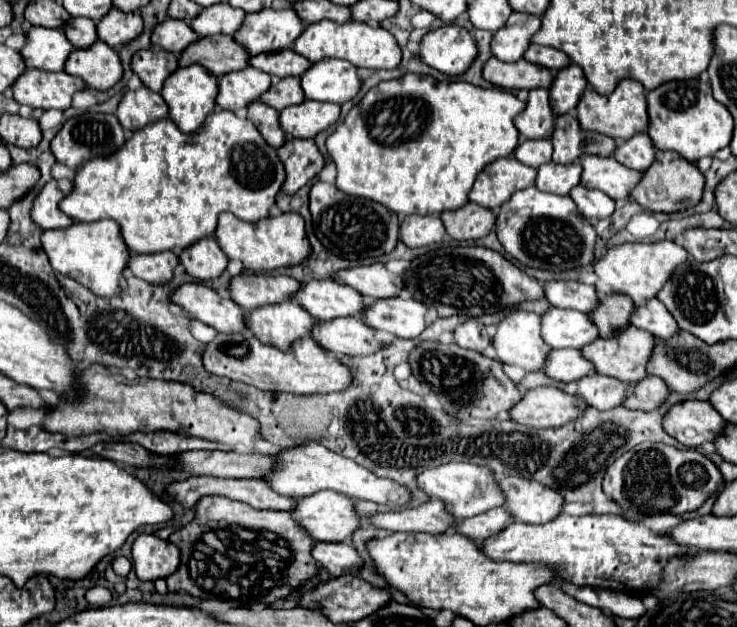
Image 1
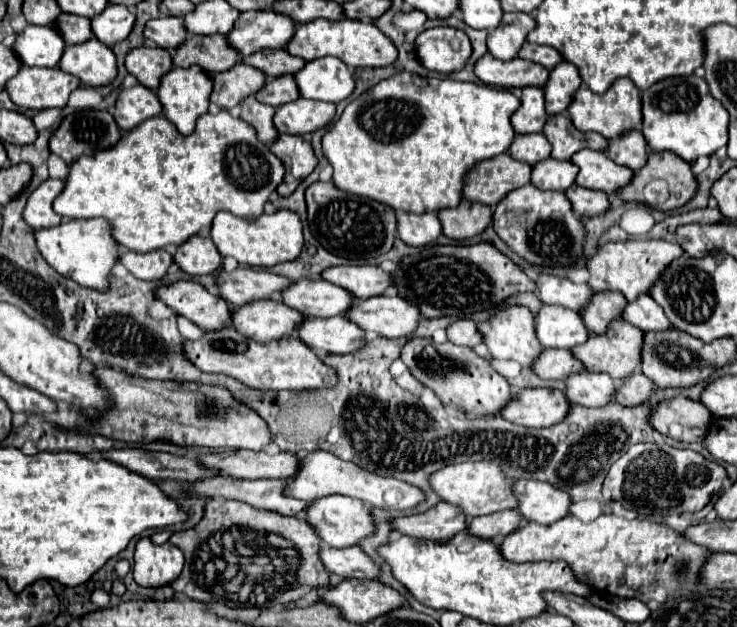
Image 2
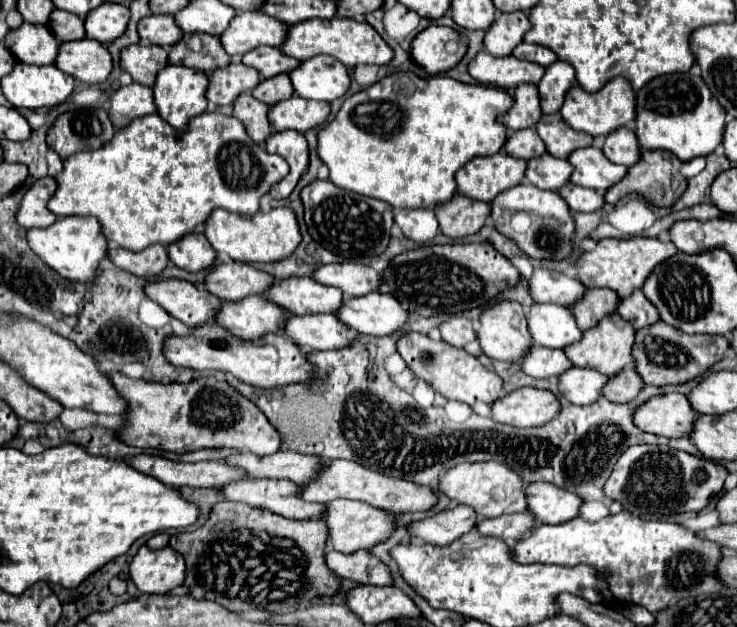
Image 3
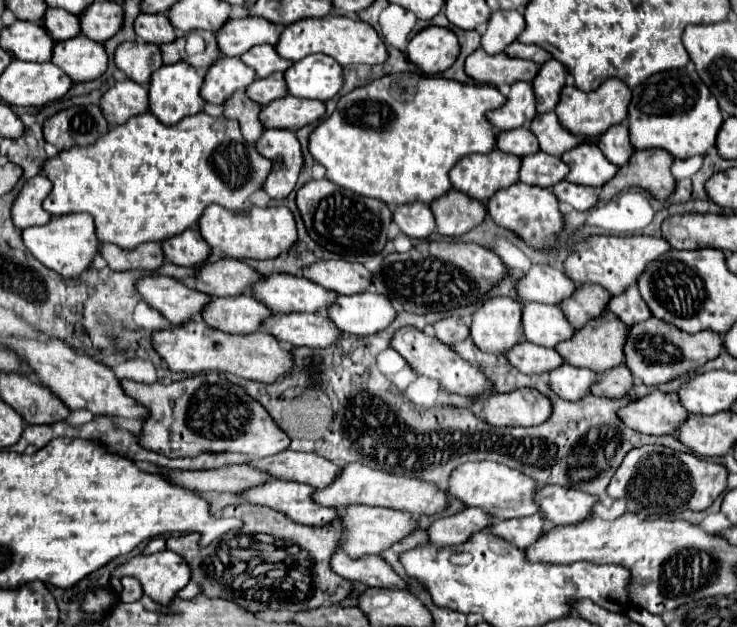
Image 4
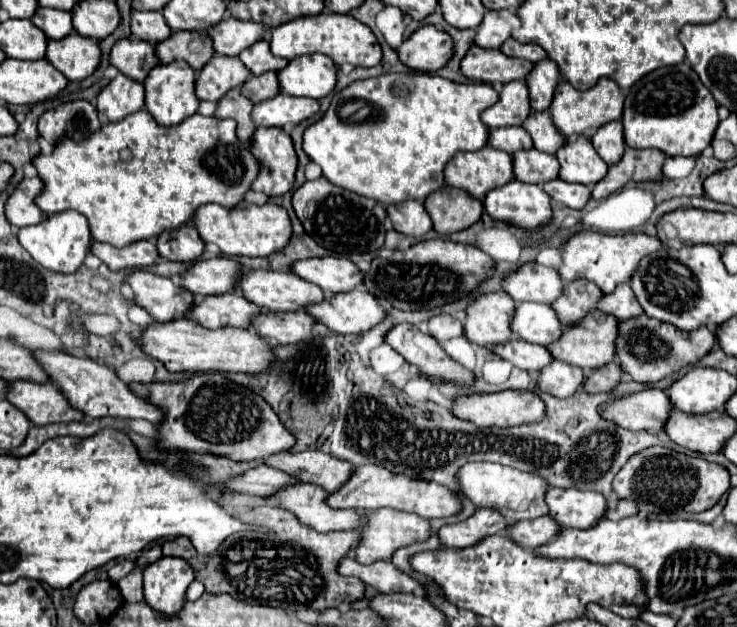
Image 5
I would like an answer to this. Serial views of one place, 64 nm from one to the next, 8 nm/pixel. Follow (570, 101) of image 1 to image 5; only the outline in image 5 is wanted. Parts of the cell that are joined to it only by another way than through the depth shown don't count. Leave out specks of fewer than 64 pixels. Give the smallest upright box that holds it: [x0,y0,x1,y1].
[526,58,562,112]

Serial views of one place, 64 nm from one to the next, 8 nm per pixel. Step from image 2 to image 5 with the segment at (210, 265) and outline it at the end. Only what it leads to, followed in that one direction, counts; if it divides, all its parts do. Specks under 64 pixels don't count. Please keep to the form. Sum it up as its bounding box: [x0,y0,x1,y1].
[158,222,204,262]

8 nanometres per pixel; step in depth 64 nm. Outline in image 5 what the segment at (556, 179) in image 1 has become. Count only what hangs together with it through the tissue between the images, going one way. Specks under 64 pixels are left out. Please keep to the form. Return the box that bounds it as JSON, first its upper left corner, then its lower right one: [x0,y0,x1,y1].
[514,150,560,184]

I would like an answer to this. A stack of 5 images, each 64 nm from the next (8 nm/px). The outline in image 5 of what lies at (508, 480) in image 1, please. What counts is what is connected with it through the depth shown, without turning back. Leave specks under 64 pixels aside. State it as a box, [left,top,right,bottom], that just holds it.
[544,488,606,528]

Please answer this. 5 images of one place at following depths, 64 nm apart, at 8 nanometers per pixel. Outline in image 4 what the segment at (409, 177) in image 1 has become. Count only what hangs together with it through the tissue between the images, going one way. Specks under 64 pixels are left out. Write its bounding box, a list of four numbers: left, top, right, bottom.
[310,72,506,206]

